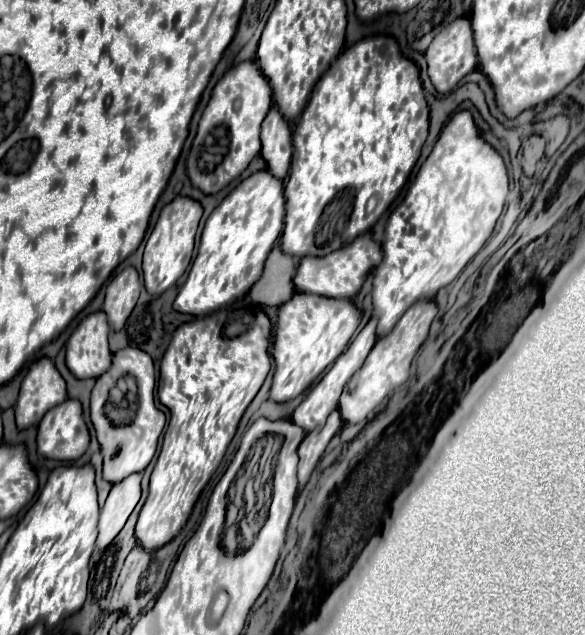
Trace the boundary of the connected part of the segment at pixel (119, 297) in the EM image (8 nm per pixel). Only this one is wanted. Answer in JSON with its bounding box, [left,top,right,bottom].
[104,266,140,332]

